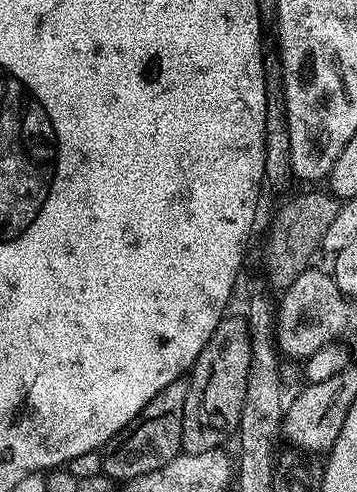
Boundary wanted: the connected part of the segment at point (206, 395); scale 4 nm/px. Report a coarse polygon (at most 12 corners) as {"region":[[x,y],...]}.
{"region":[[226,317],[188,375],[181,450],[219,450],[240,426],[250,341]]}

